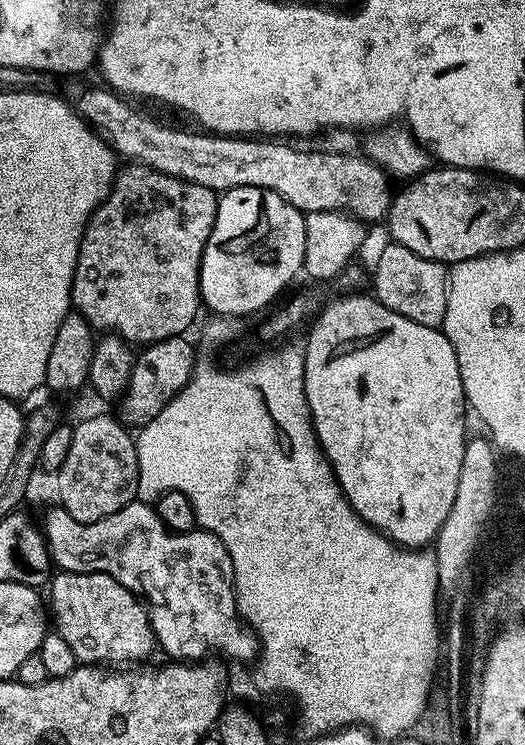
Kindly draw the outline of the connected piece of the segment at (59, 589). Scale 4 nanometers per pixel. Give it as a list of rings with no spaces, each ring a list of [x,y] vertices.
[[[57,571],[51,577],[50,589],[52,588],[52,608],[50,604],[50,616],[56,619],[55,635],[62,638],[62,642],[66,642],[66,646],[70,646],[70,650],[74,650],[74,658],[84,666],[136,666],[139,660],[144,660],[152,652],[152,647],[157,647],[158,641],[154,633],[152,633],[152,623],[148,617],[148,609],[145,601],[136,596],[130,590],[126,590],[126,586],[119,584],[114,578],[110,578],[101,572],[65,572]]]

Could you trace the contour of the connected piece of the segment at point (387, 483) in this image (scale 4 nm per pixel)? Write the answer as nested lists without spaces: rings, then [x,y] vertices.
[[[348,295],[352,296],[340,296],[337,300],[330,301],[321,310],[320,317],[318,312],[310,324],[312,330],[308,334],[308,344],[303,345],[304,389],[308,409],[312,415],[312,428],[316,432],[316,440],[324,451],[328,464],[332,467],[332,473],[336,475],[336,481],[340,483],[340,489],[353,510],[380,535],[388,537],[393,544],[408,550],[420,550],[435,541],[450,514],[450,508],[454,506],[454,496],[458,494],[458,473],[462,471],[462,454],[466,443],[466,435],[464,436],[466,401],[462,374],[458,370],[458,358],[454,346],[450,346],[440,328],[422,326],[418,322],[410,322],[410,318],[402,318],[402,314],[394,314],[394,310],[382,306],[382,302],[376,299],[375,295]]]

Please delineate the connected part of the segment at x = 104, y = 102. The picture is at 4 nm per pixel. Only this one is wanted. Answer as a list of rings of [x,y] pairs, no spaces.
[[[104,86],[86,89],[74,102],[76,110],[88,124],[91,124],[100,137],[108,142],[113,151],[125,161],[144,164],[147,168],[158,170],[167,176],[173,176],[186,182],[206,186],[210,191],[223,194],[238,186],[258,186],[286,198],[290,206],[299,212],[346,212],[361,222],[368,220],[383,221],[392,205],[394,188],[388,185],[390,176],[385,169],[374,163],[367,155],[347,156],[344,152],[303,152],[300,148],[291,148],[291,143],[277,142],[272,138],[245,138],[242,136],[217,136],[183,132],[180,128],[171,128],[168,124],[159,124],[152,116],[131,108],[122,96]]]

